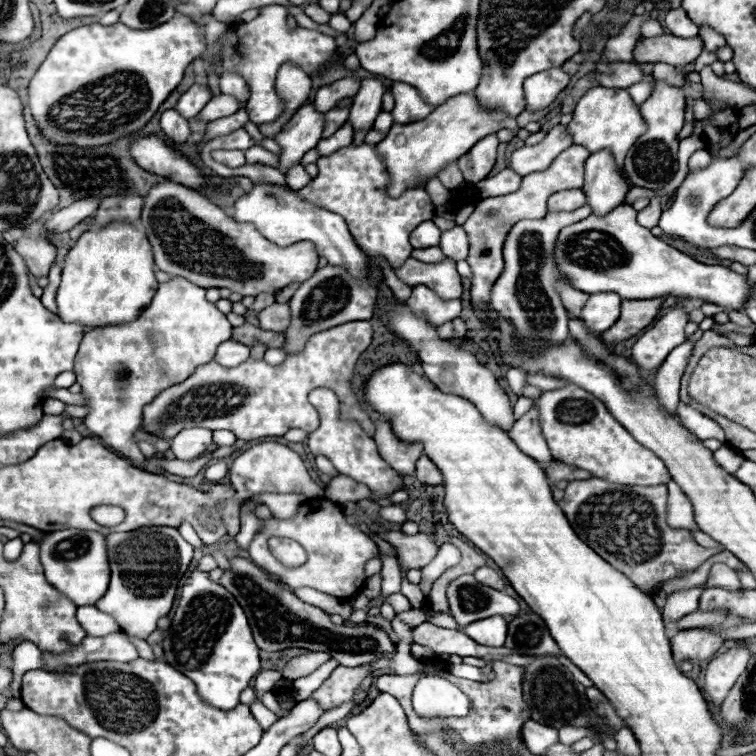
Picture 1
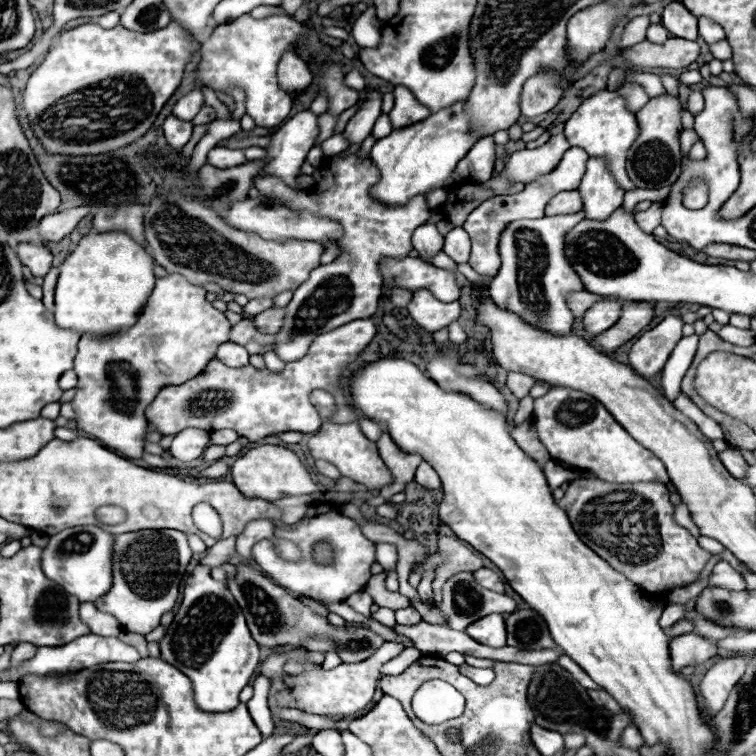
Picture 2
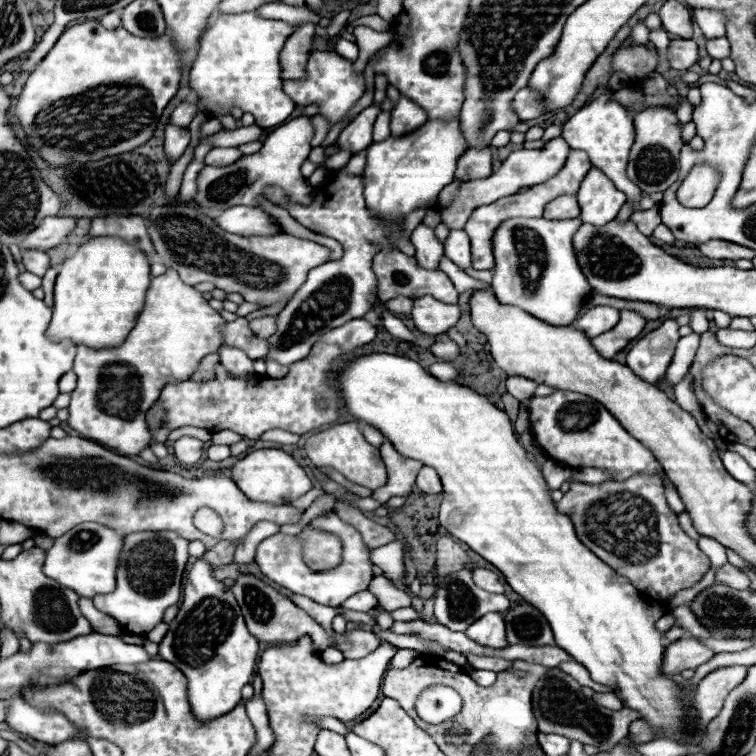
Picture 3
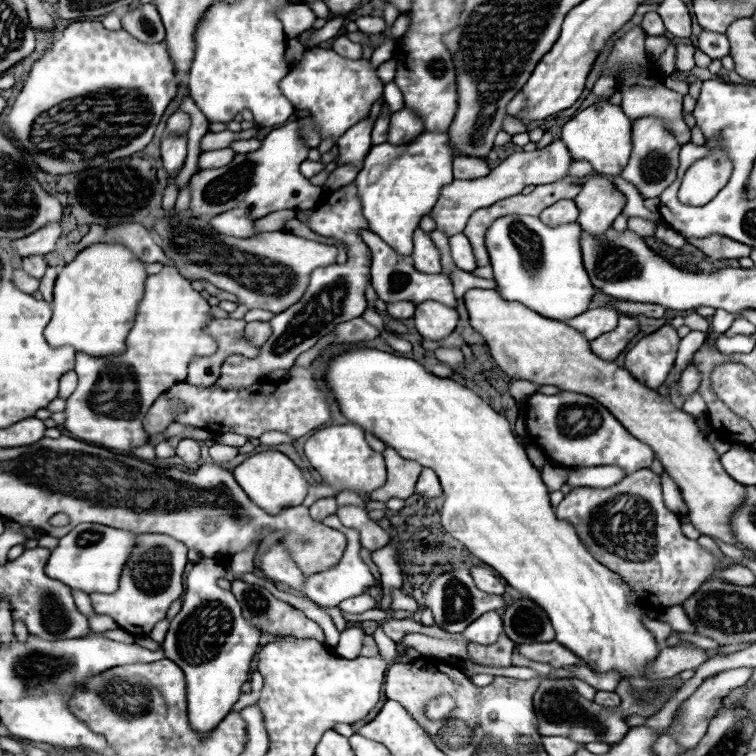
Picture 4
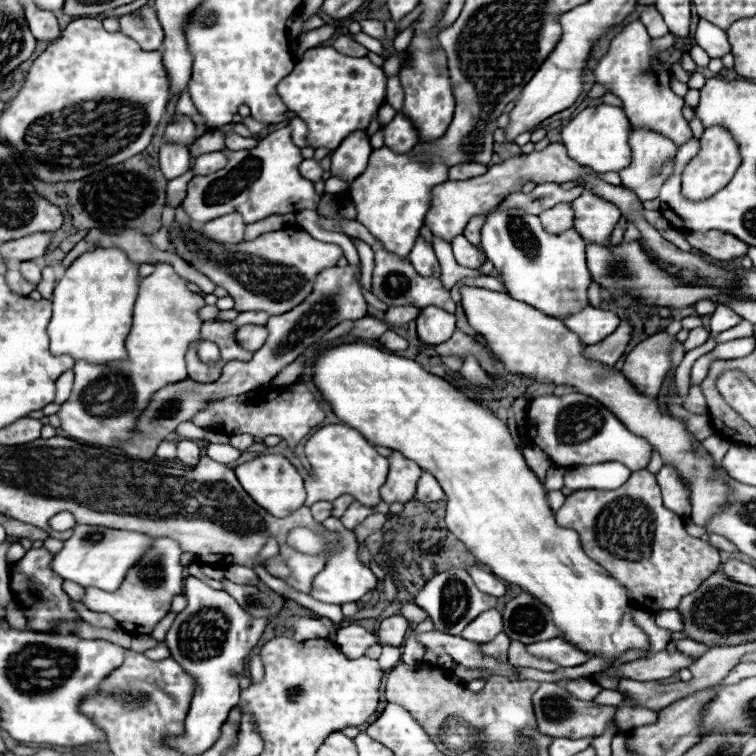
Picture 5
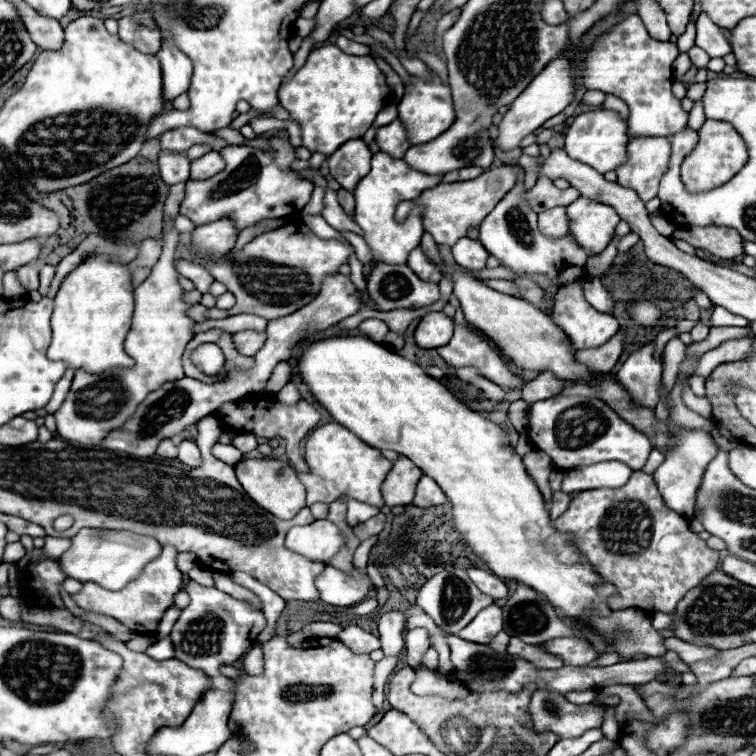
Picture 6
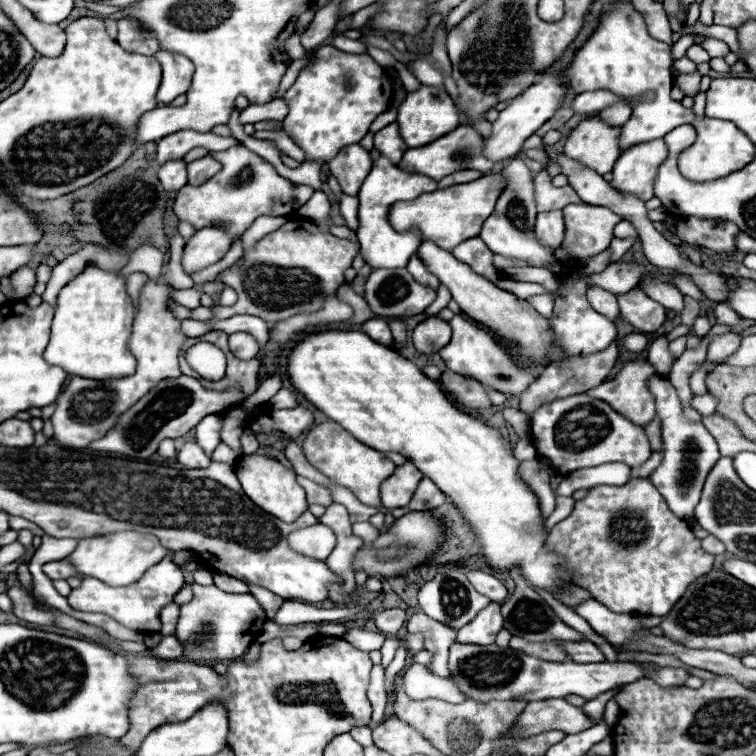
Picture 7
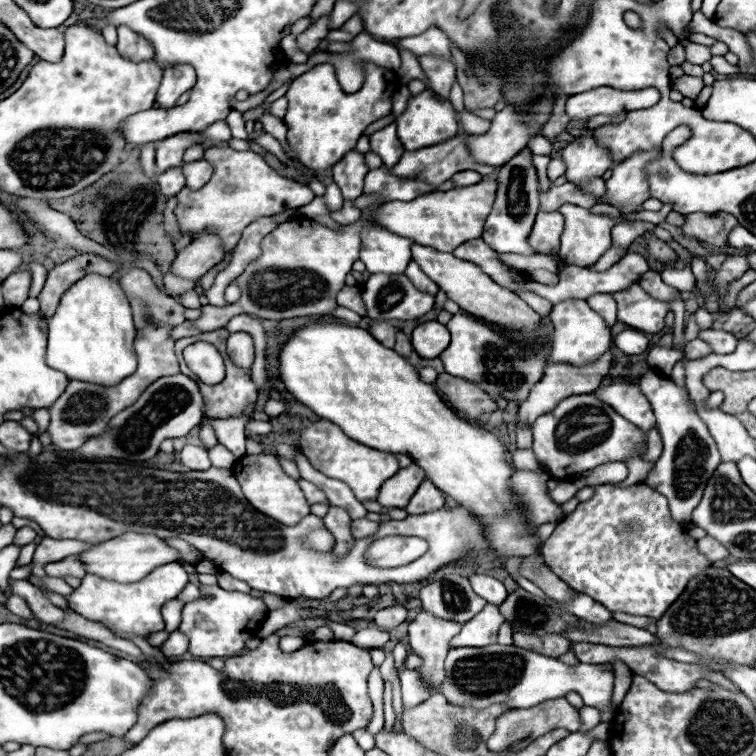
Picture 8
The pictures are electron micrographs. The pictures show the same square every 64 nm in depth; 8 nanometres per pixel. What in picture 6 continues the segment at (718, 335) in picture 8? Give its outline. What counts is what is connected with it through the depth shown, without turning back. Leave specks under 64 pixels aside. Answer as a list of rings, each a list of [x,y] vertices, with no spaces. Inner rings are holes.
[[[750,338],[726,340],[726,342],[722,342],[720,346],[708,350],[708,352],[702,356],[702,360],[700,360],[698,368],[696,368],[696,374],[706,378],[706,376],[710,374],[710,370],[706,370],[706,364],[708,364],[708,366],[718,366],[718,364],[722,364],[722,362],[734,362],[734,360],[740,360],[748,350],[750,350]]]

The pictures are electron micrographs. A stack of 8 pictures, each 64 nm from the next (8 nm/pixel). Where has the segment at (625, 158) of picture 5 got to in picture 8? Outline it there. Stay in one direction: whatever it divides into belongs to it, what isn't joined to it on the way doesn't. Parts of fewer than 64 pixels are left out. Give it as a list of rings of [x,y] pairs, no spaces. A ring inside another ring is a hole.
[[[584,130],[584,136],[568,144],[562,152],[562,160],[566,164],[564,178],[576,186],[600,178],[608,168],[612,168],[612,158],[596,144],[594,130]]]

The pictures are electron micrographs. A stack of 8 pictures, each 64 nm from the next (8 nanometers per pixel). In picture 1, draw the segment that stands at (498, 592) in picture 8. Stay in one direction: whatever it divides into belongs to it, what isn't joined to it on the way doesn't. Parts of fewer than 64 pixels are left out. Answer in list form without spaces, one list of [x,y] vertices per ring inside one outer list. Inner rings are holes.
[[[488,566],[478,568],[478,570],[474,572],[474,576],[476,576],[476,580],[480,580],[480,582],[486,584],[486,586],[492,586],[494,590],[504,590],[504,586],[506,586],[506,580],[504,580],[496,570],[492,570],[492,568],[488,568]]]

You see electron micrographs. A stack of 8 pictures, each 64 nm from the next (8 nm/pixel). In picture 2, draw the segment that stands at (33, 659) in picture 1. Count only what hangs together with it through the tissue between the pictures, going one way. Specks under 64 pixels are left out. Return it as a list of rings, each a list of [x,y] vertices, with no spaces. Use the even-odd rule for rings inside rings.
[[[19,643],[12,655],[11,662],[13,666],[19,666],[22,662],[29,660],[36,653],[37,647],[31,643]]]

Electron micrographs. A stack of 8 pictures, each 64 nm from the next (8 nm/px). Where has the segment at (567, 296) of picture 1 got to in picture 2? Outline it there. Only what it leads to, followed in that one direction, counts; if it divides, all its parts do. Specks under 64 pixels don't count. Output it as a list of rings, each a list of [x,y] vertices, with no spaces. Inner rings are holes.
[[[582,290],[580,292],[574,292],[567,298],[567,304],[572,310],[575,318],[582,317],[584,312],[590,308],[595,302],[602,300],[603,297]]]

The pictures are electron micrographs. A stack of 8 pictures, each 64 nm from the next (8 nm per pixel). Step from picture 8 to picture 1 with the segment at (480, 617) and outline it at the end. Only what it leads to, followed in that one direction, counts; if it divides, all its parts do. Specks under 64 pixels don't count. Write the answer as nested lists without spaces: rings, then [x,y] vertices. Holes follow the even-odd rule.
[[[490,616],[478,622],[472,622],[470,626],[464,628],[464,632],[484,644],[484,646],[504,646],[506,640],[506,630],[508,630],[508,622],[502,616]]]

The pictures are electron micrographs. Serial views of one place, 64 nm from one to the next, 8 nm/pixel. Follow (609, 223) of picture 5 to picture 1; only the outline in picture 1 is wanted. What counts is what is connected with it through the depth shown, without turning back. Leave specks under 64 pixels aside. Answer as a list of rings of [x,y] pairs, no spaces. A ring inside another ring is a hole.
[[[608,150],[594,152],[586,160],[582,190],[588,198],[588,206],[592,208],[592,214],[596,216],[604,216],[612,212],[616,206],[624,204],[628,186],[620,176],[616,162]]]

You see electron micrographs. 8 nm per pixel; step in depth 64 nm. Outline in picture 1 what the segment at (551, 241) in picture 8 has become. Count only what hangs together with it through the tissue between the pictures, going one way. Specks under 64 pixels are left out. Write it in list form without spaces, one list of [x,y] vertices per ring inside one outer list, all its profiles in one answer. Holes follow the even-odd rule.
[[[562,190],[548,198],[548,212],[572,212],[586,204],[582,190]]]

